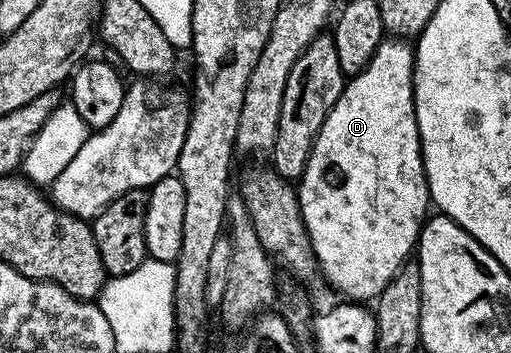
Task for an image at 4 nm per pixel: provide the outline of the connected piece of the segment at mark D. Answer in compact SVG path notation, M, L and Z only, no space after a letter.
M393 36L379 44L375 56L371 56L371 60L365 65L364 70L352 75L346 81L339 100L335 100L331 112L327 112L327 120L323 120L323 128L319 128L317 139L311 148L311 156L307 160L307 168L299 180L299 185L296 187L297 199L301 205L303 224L307 228L313 251L317 257L320 277L322 279L325 277L339 293L345 294L341 296L349 300L373 300L376 299L378 294L383 292L383 288L387 288L387 284L397 275L399 268L410 261L417 245L417 240L421 237L421 228L425 225L427 215L430 213L428 210L431 210L429 185L425 179L425 165L421 159L421 137L417 127L415 100L413 99L414 57L414 47L400 37Z

